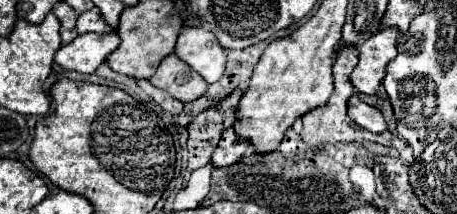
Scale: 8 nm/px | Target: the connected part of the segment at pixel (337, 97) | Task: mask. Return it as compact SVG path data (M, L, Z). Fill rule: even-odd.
M339 47L337 59L333 63L333 83L335 83L335 89L331 93L331 99L329 99L329 103L325 107L315 109L313 113L309 113L309 115L303 117L301 139L307 145L315 147L315 149L321 149L321 147L325 147L329 143L351 143L351 141L363 141L363 139L367 139L367 141L375 141L375 143L381 143L384 146L393 146L398 151L403 150L407 146L407 143L395 137L395 135L391 135L389 131L385 131L381 135L373 135L373 133L361 129L359 125L353 125L353 121L347 117L347 99L353 95L353 85L351 85L349 75L355 69L355 65L357 65L357 47Z

